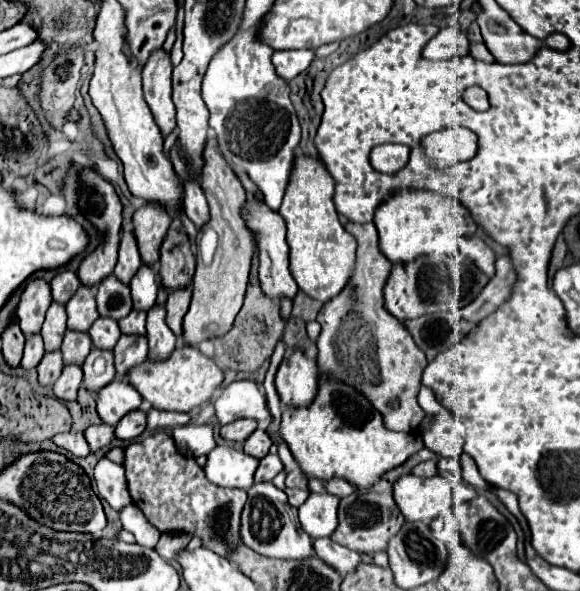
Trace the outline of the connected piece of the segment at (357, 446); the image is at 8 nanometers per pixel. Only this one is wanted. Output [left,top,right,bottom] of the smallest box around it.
[281,380,423,490]

